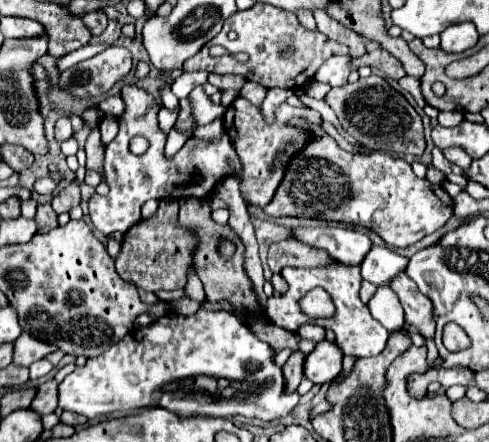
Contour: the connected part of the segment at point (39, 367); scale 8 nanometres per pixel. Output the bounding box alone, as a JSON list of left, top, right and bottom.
[29,358,53,380]

